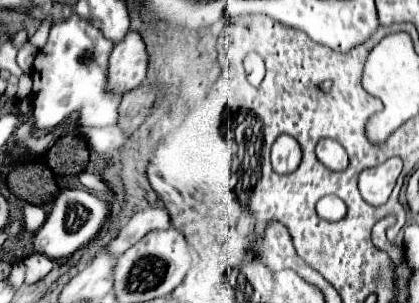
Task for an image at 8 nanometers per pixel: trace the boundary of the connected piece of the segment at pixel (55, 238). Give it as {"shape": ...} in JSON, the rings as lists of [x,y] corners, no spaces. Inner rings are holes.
{"shape":[[[64,188],[56,196],[56,200],[52,204],[52,210],[50,210],[50,214],[46,218],[46,222],[38,230],[38,234],[34,238],[34,248],[40,254],[48,254],[48,258],[52,258],[52,260],[68,258],[78,248],[82,248],[92,238],[96,238],[96,234],[104,226],[108,214],[110,214],[108,206],[96,194],[92,194],[92,192],[84,190],[84,188],[76,188],[76,190]]]}

